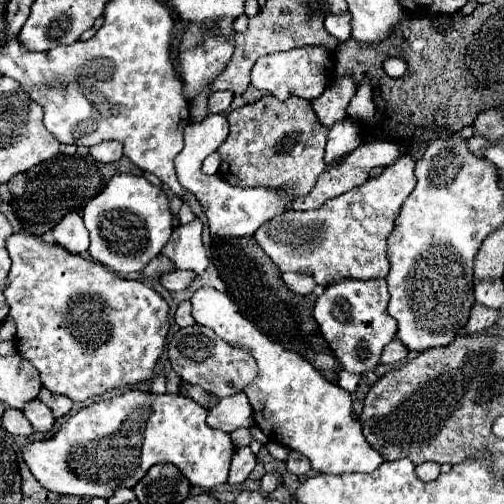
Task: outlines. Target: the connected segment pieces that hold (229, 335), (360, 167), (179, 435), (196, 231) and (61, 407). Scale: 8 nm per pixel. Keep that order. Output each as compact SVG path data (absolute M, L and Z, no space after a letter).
M202 286L192 296L192 316L198 324L214 328L214 332L232 346L248 350L256 364L258 376L244 388L254 410L254 424L268 436L268 442L282 444L304 454L312 470L318 474L352 474L374 472L384 458L366 442L360 422L352 418L350 394L330 384L302 356L284 350L266 338L250 320L246 320L228 294L210 286Z
M374 140L374 142L370 142L370 144L360 144L356 150L352 150L350 154L346 154L346 156L342 158L342 162L338 162L338 166L326 168L326 170L318 176L318 182L316 182L316 186L310 190L310 194L304 196L304 198L294 200L294 202L292 202L292 208L294 208L294 210L314 210L314 208L320 208L326 200L330 200L330 198L334 198L334 196L338 196L338 194L344 194L346 190L352 190L354 186L364 184L364 182L368 180L368 174L370 174L372 168L376 168L376 166L386 168L386 166L394 164L400 154L402 154L402 152L400 152L400 146L394 144L394 142L388 142L388 140Z
M136 388L124 394L112 396L108 400L92 402L90 406L78 410L66 422L60 424L56 436L48 440L32 440L22 446L24 462L28 464L34 478L50 492L64 496L82 498L112 498L118 488L134 488L142 476L158 462L172 462L194 486L216 488L226 482L230 460L234 454L234 444L230 436L206 424L208 410L198 406L194 400L174 394L154 394L140 392Z
M196 216L192 222L176 226L168 244L162 248L162 254L168 256L178 270L194 270L196 274L202 274L208 266L202 242L202 220Z
M44 386L40 388L40 394L38 394L38 398L42 398L42 402L54 412L54 416L56 418L62 418L62 416L66 416L68 412L70 412L70 408L72 408L72 400L68 398L68 396L62 396L62 394L52 394L52 392L48 392Z

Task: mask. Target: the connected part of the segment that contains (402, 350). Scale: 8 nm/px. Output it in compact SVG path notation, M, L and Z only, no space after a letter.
M392 340L392 342L382 350L380 362L382 362L382 364L398 364L398 362L402 362L406 356L408 356L408 348L406 348L402 342Z

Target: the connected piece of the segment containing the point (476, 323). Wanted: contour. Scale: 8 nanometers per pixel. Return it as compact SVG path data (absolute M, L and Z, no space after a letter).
M474 304L470 310L470 320L466 324L468 334L476 334L476 332L482 332L482 330L494 326L498 322L498 316L500 316L500 310L486 308L482 304Z

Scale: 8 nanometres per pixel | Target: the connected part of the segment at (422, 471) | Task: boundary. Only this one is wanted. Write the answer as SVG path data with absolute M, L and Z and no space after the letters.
M422 462L416 466L416 476L424 482L436 480L438 474L440 474L440 464L436 464L436 462Z

